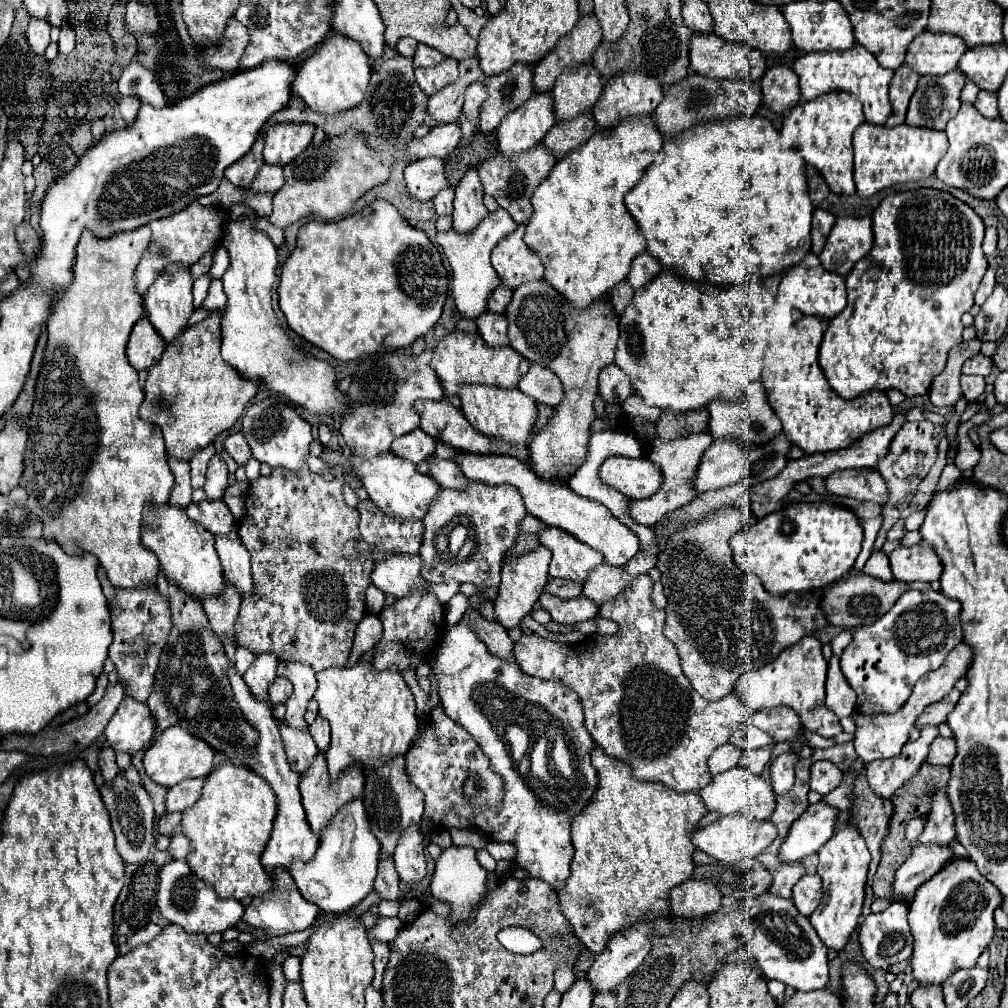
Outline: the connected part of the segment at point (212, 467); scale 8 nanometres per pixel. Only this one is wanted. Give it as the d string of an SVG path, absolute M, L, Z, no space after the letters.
M219 454L213 456L213 460L209 462L209 468L207 468L207 474L205 474L205 496L207 500L221 500L223 498L223 492L227 488L227 464L221 460Z

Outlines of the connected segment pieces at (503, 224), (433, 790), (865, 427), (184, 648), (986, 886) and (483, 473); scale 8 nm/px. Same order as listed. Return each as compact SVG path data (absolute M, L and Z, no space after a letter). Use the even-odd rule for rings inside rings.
M497 208L495 212L489 212L487 218L481 220L481 224L471 232L465 232L465 234L455 232L455 230L437 232L437 244L443 248L443 252L449 260L449 266L451 266L451 290L453 290L453 298L455 298L455 304L457 304L457 310L461 312L461 316L477 318L485 312L487 300L499 284L497 272L489 262L489 254L491 254L493 246L499 240L503 240L507 234L511 234L515 228L517 228L517 224L509 216L509 212L505 212L503 208Z
M441 706L431 710L423 738L407 752L407 772L411 782L425 794L425 816L435 824L445 824L449 828L469 828L473 826L473 816L481 808L495 806L501 800L501 778L489 770L489 760L475 740L459 724L453 724ZM469 776L479 778L477 794L471 798L463 794L463 784Z
M803 316L793 324L789 336L783 340L777 352L767 352L763 366L763 386L767 400L783 424L783 432L795 446L807 454L847 448L855 438L871 432L877 426L885 426L893 418L893 406L883 390L869 390L865 396L845 400L831 388L819 366L819 344L823 340L823 320L817 316Z
M169 584L169 604L173 628L167 646L161 652L159 668L155 672L155 686L147 700L147 706L161 730L181 726L195 738L205 740L219 754L229 758L233 764L251 768L251 750L257 742L257 732L249 728L237 702L233 700L231 684L225 676L227 656L221 640L213 636L209 620L205 616L199 598L183 592L177 584Z
M951 858L931 880L921 884L909 910L913 932L911 968L919 984L941 984L957 968L973 968L993 940L993 912L1001 904L1003 894L977 870L971 858Z
M463 452L463 454L459 454L457 462L459 462L463 474L471 480L481 480L485 484L515 486L521 492L521 496L525 500L525 508L531 516L539 518L547 526L561 528L561 530L573 534L575 538L579 538L581 542L585 542L587 546L603 552L605 560L613 566L627 564L627 560L631 560L639 550L639 538L627 526L623 526L603 504L575 494L567 484L543 480L527 464L517 462L511 456L481 456L481 454L465 454Z

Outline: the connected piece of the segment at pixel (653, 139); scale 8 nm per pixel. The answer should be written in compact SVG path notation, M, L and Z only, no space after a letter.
M651 114L641 118L623 118L617 126L597 130L585 144L559 158L549 176L535 188L531 196L533 216L527 222L525 242L529 248L539 252L545 266L545 282L553 284L557 292L565 294L571 304L585 308L585 304L605 296L629 274L633 258L645 252L645 238L625 208L623 196L637 184L639 176L643 176L645 168L653 162L653 154L657 154L661 146L663 136L657 132L657 124Z

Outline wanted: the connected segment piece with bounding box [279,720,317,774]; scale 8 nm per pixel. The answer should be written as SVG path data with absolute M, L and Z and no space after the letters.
M281 720L281 724L279 724L279 732L283 738L285 754L287 754L291 768L299 774L307 772L309 764L313 762L313 756L317 754L317 746L315 746L311 734L307 730L291 728L285 720Z

